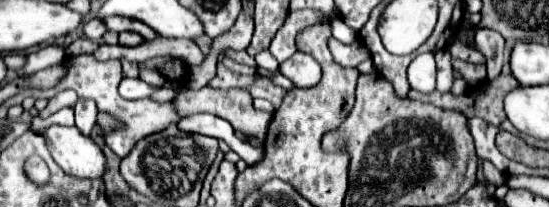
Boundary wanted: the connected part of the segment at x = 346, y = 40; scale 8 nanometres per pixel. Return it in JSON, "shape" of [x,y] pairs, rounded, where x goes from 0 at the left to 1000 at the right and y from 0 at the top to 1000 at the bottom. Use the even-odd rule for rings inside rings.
{"shape":[[[603,97],[607,126],[607,184],[614,184],[625,213],[639,213],[643,193],[650,193],[650,155],[643,155],[643,135],[636,135],[625,97]]]}

